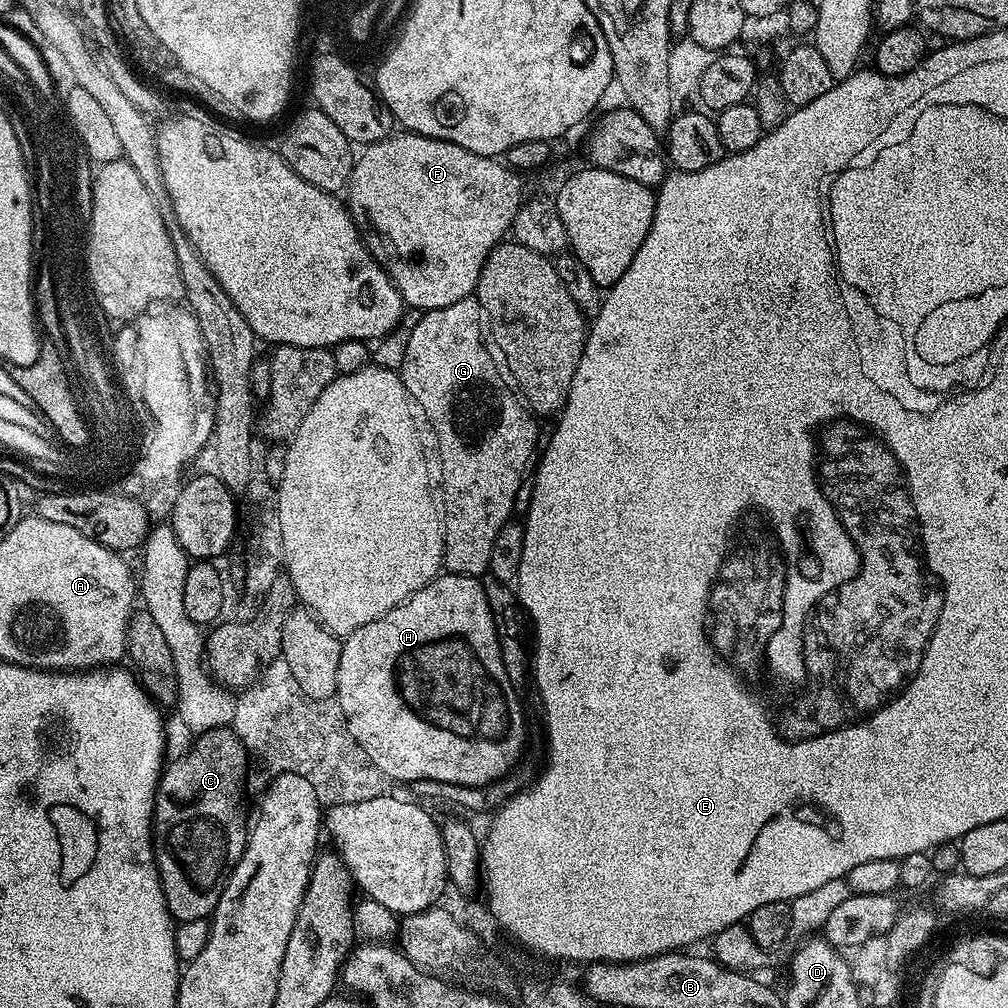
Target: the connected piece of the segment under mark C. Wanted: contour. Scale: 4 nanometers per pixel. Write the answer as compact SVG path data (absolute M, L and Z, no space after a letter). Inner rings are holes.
M228 726L203 733L199 740L200 745L189 756L178 757L161 772L160 785L156 787L156 809L152 812L156 869L164 887L166 906L176 922L211 917L228 876L248 843L249 829L246 824L244 828L244 816L240 813L239 782L244 776L244 763L249 763L249 754Z

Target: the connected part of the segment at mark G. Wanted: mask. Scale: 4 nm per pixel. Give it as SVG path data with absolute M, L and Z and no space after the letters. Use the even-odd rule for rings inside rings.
M475 295L462 298L462 302L454 302L454 306L442 306L424 312L413 332L408 334L406 358L399 370L406 390L410 390L418 406L422 406L426 418L436 432L436 441L440 444L440 465L444 475L443 567L457 576L477 578L483 577L488 572L490 550L494 550L494 538L498 538L498 530L502 530L502 526L509 523L513 515L518 486L522 486L522 478L534 460L538 431L533 413L525 407L521 397L510 387L498 364L496 369L485 333L484 336L480 333L480 324L482 328L480 303L476 301Z

